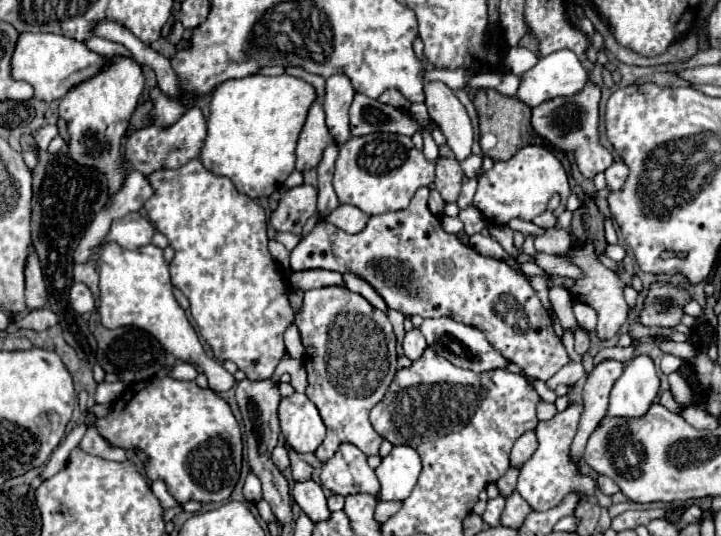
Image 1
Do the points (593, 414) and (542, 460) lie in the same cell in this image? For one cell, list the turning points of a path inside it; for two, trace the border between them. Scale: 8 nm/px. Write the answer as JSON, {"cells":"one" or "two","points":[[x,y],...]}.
{"cells":"two","points":[[579,463],[573,461],[573,458],[571,457],[571,445],[573,444],[575,435],[578,431],[582,410],[584,410],[584,405],[582,403]]}

